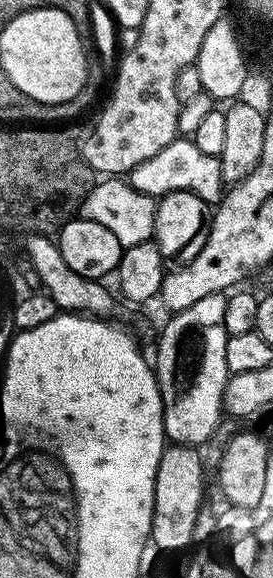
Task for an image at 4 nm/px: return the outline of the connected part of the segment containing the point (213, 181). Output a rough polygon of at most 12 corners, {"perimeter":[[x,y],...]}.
{"perimeter":[[177,137],[129,173],[152,197],[192,191],[217,205],[225,194],[218,155]]}

